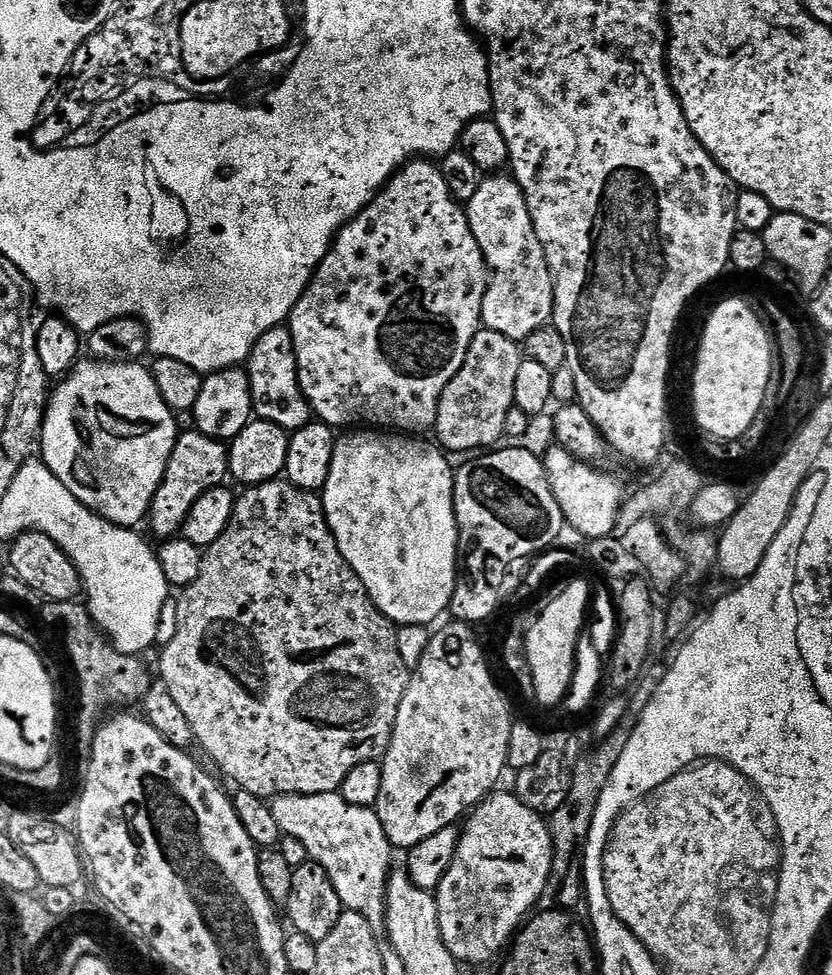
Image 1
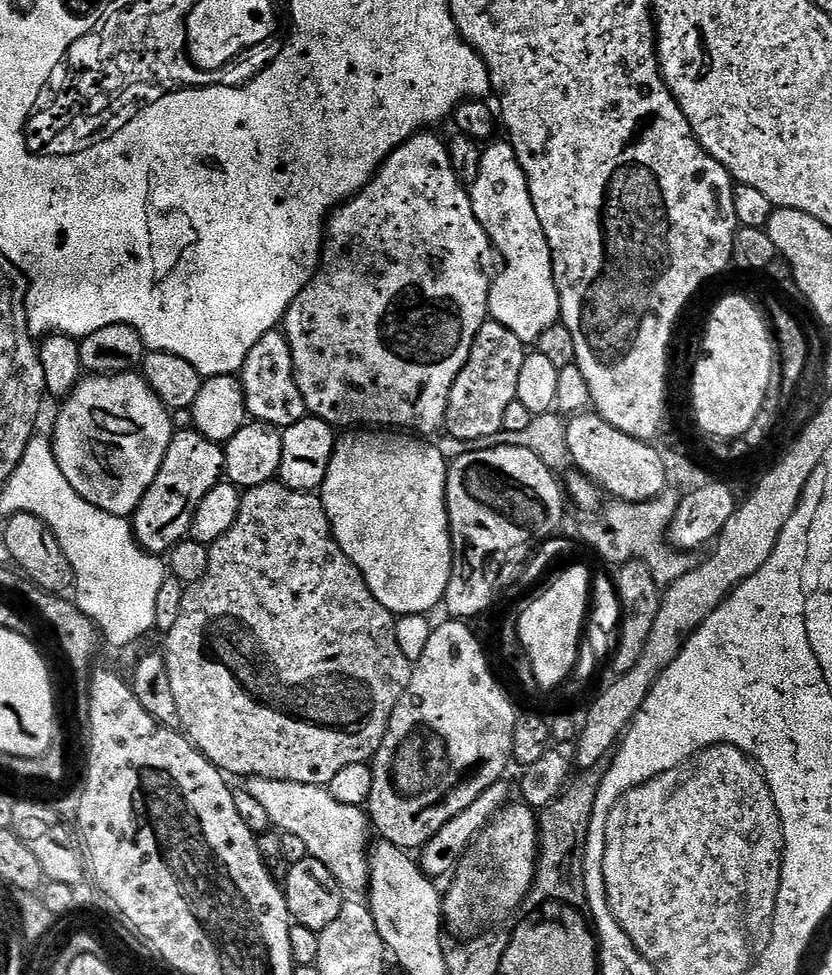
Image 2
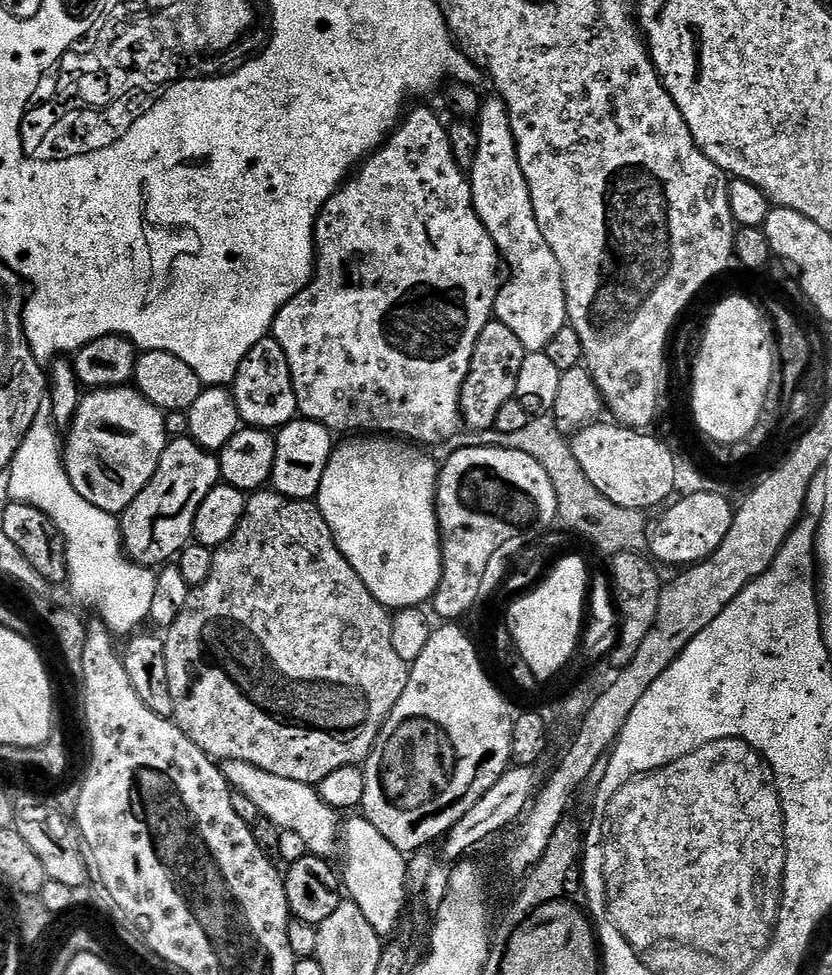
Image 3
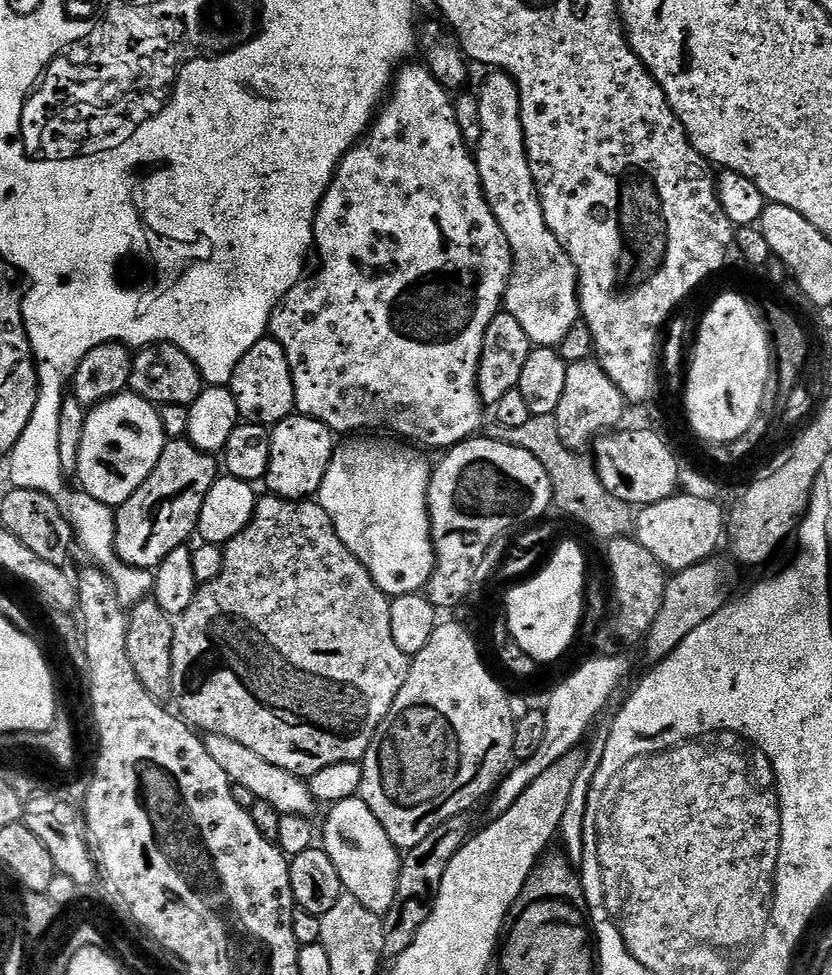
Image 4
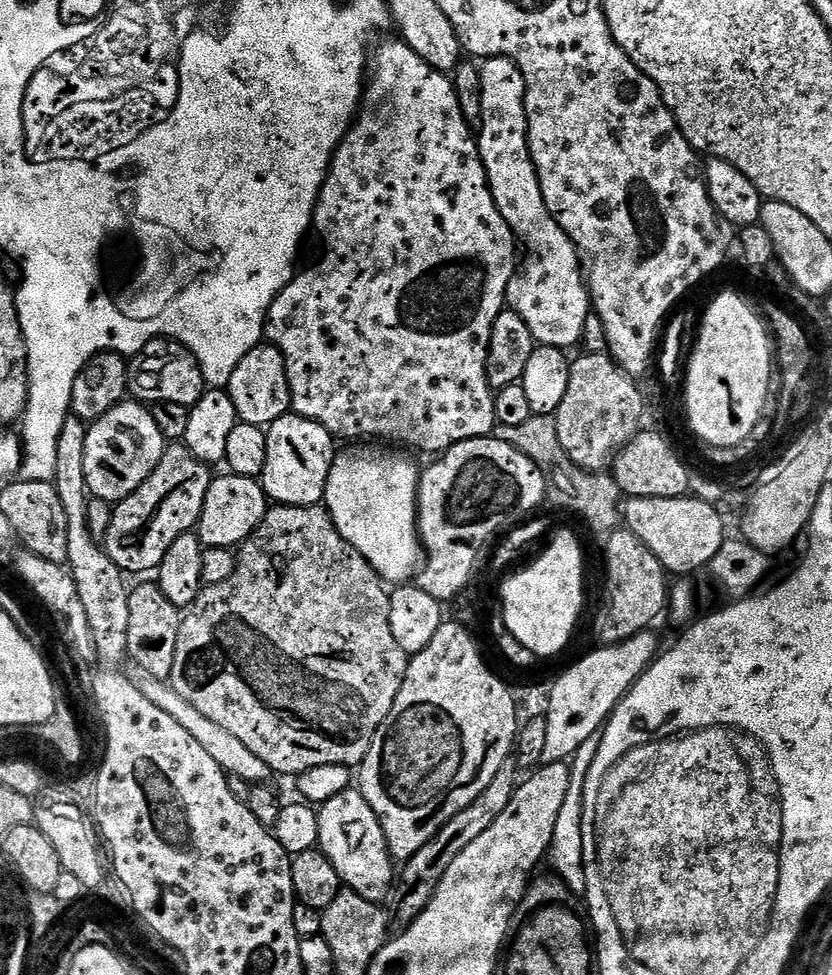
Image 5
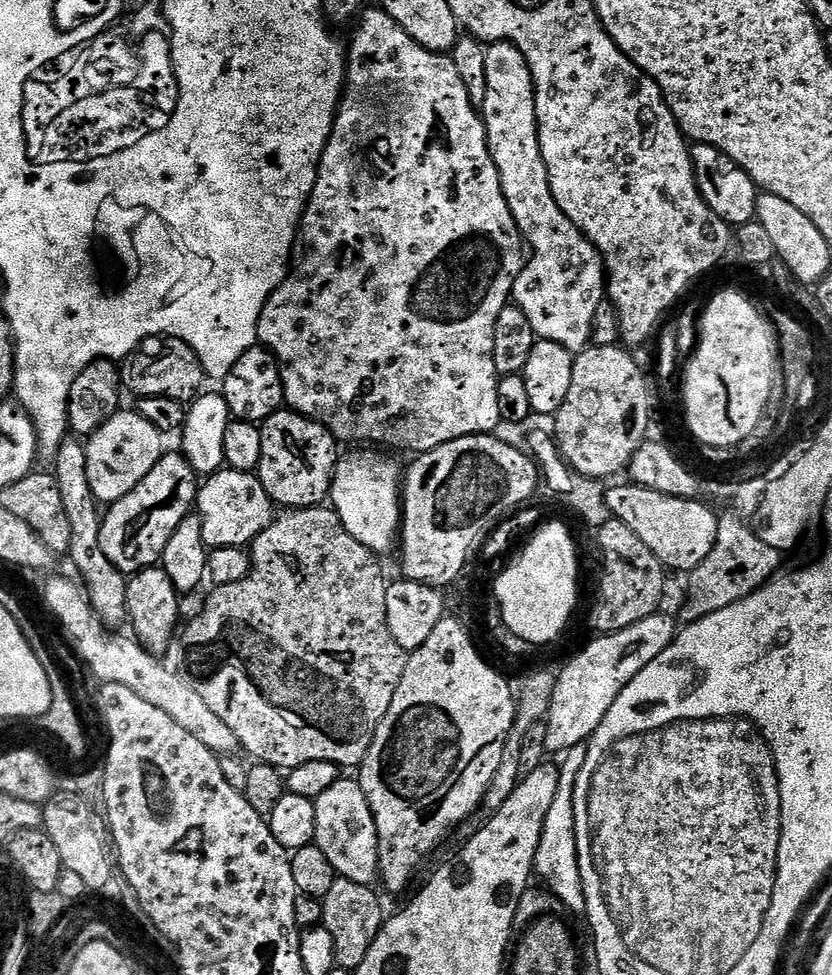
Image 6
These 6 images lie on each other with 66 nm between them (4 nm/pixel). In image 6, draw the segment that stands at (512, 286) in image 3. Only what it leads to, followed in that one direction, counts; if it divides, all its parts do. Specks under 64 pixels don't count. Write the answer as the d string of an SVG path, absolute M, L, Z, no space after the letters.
M490 44L486 48L486 98L482 105L482 119L484 121L484 129L488 135L488 149L494 158L494 166L498 168L498 178L502 182L502 194L506 198L506 206L510 206L510 214L514 214L514 222L518 226L520 235L524 237L527 251L530 255L527 257L524 269L518 274L518 278L512 287L511 299L514 301L515 307L522 310L522 314L526 314L526 318L530 318L530 326L536 331L537 337L541 340L549 340L550 342L558 342L565 348L567 352L579 354L589 347L592 338L592 323L595 320L595 311L598 310L600 303L606 300L606 273L604 271L604 260L600 256L599 250L588 241L583 232L576 228L572 222L560 210L558 204L554 202L554 194L550 190L550 182L546 174L546 162L542 162L542 150L538 142L538 126L536 125L536 91L534 90L534 82L532 75L528 69L526 58L522 58L522 54L514 47L513 44Z

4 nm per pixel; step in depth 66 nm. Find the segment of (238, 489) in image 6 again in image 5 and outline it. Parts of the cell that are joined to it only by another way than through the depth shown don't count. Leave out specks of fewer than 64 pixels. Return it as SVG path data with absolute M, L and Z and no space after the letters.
M217 475L206 494L206 502L202 506L198 535L205 548L231 548L244 543L254 534L254 530L262 522L268 512L270 501L264 495L264 485L259 479L250 476Z

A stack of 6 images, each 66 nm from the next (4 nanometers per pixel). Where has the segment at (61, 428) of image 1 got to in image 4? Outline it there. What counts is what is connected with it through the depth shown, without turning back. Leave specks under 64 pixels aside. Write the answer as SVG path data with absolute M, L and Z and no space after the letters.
M131 390L95 405L86 418L86 430L82 430L82 446L78 450L79 487L87 496L98 498L115 510L150 478L154 466L162 458L166 443L163 424L157 405L143 400Z

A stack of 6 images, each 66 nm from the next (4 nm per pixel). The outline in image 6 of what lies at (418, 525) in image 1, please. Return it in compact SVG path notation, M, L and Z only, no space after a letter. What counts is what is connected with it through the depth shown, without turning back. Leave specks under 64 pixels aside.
M352 450L339 457L336 469L332 475L332 490L330 493L330 507L338 514L342 526L362 546L366 546L373 554L388 552L397 547L400 535L400 522L402 519L402 468L399 468L388 455L380 450Z

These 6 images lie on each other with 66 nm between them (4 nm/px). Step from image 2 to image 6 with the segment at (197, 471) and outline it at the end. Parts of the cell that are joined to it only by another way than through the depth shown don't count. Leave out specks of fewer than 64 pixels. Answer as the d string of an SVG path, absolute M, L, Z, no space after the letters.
M165 451L154 466L154 470L150 470L150 474L146 474L146 478L142 478L142 482L138 482L138 486L130 490L130 494L107 505L102 516L102 550L106 558L110 558L110 562L114 562L114 566L118 566L118 570L125 574L159 565L163 551L166 550L166 542L170 542L174 530L178 530L178 526L182 526L182 522L193 515L197 491L198 474L190 466L188 459L179 451Z

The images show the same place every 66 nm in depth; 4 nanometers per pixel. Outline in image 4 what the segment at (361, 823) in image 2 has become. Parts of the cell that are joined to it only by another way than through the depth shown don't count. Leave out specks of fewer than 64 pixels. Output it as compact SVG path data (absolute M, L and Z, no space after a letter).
M205 735L203 741L206 750L210 750L210 758L214 758L214 762L218 762L222 770L226 770L233 785L240 787L241 784L252 795L252 798L270 803L281 816L311 817L313 815L312 792L301 777L282 770L282 766L274 766L274 762L266 762L266 758L258 758L258 754L254 754L254 750L246 750L242 742L210 735Z

